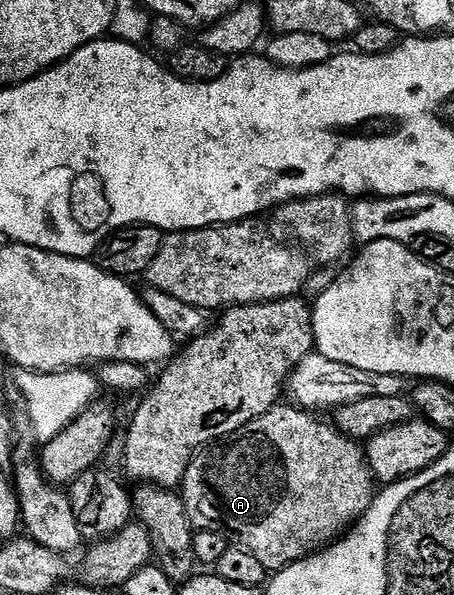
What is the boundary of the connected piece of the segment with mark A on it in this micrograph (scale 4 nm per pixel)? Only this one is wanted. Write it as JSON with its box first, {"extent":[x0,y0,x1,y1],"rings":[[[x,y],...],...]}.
{"extent":[179,403,375,574],"rings":[[[278,403],[271,410],[267,410],[267,414],[247,422],[247,426],[243,426],[239,431],[233,432],[229,436],[222,436],[220,440],[215,440],[212,444],[206,444],[187,466],[187,474],[181,479],[179,489],[181,501],[187,506],[187,514],[194,526],[201,530],[222,532],[225,539],[232,542],[236,547],[253,552],[255,558],[259,558],[259,562],[263,562],[265,569],[273,574],[334,543],[338,537],[356,525],[363,513],[372,506],[375,495],[375,487],[373,488],[375,477],[373,471],[369,468],[369,464],[365,461],[364,447],[358,441],[345,436],[328,419],[325,419],[326,421],[320,420],[317,417],[320,415],[314,414],[312,411],[302,410],[292,403],[289,403],[290,405],[285,403]]]}

